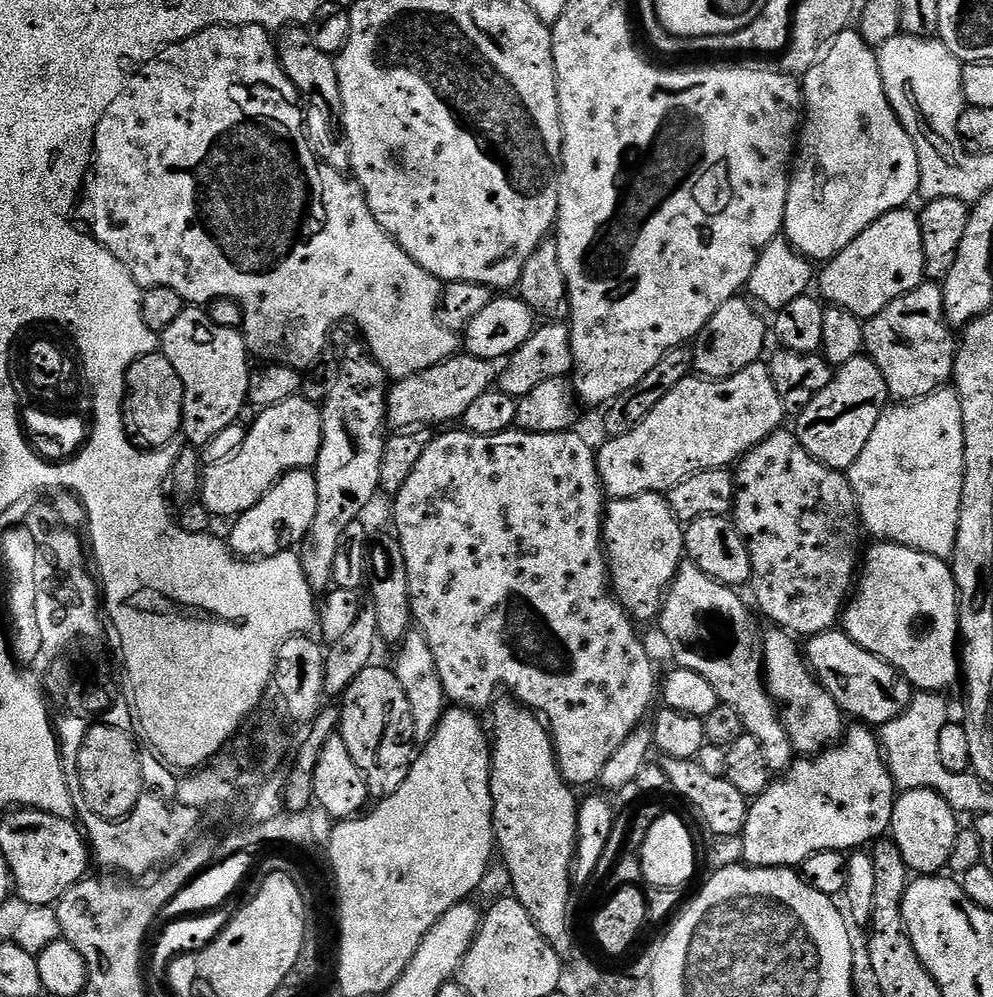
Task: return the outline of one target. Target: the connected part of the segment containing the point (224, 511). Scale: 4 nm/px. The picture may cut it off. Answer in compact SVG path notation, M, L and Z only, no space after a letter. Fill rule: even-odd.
M297 394L286 398L286 402L278 402L278 406L263 409L259 415L260 417L252 425L247 425L242 446L230 459L209 464L203 469L198 500L206 506L206 510L211 512L213 517L240 517L244 512L258 505L263 496L288 472L315 469L316 459L322 446L322 408L317 401L307 400L303 394Z

